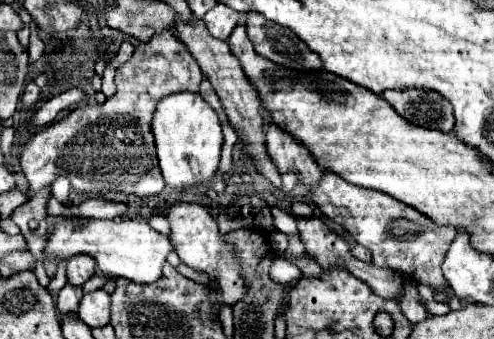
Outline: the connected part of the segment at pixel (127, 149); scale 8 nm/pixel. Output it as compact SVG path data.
M164 31L156 35L156 39L148 43L148 47L140 43L134 49L132 59L116 69L118 91L112 99L106 99L104 103L94 103L94 105L80 105L64 121L38 131L30 141L26 141L20 153L20 167L30 183L30 189L38 191L44 185L52 183L56 177L64 175L70 179L72 187L80 193L94 193L94 191L104 191L104 189L118 189L122 193L132 193L138 197L160 193L166 183L158 171L156 145L154 145L152 129L150 129L152 111L156 109L156 103L164 95L172 95L176 91L198 91L200 81L202 81L202 71L196 59L192 59L190 51L184 47L180 39L172 35L172 31Z

